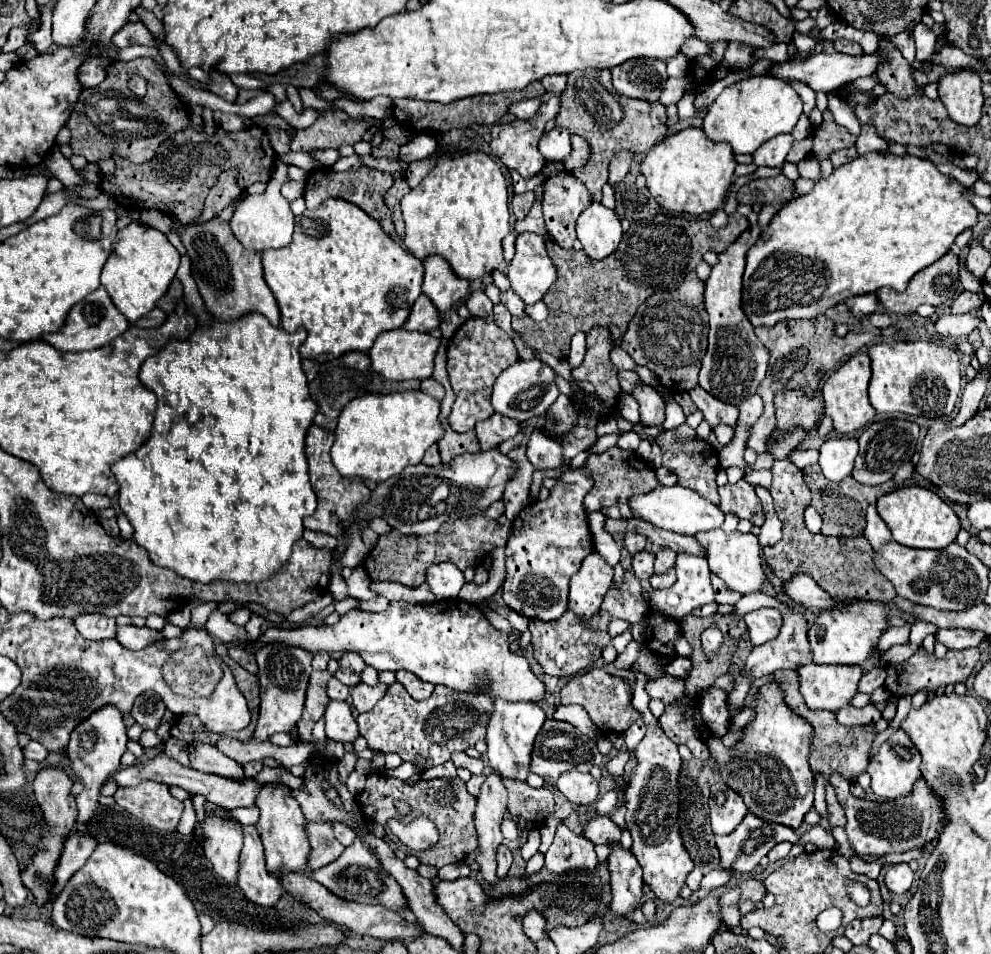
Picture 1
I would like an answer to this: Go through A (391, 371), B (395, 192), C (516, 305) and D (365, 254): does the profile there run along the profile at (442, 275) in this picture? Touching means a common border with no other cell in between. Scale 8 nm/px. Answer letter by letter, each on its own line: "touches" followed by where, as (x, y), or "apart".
A: apart
B: apart
C: apart
D: touches (423, 276)

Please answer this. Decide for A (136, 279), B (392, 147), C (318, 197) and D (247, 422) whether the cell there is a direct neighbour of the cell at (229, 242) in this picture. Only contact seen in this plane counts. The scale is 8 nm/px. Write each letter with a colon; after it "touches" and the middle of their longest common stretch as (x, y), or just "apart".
A: touches (154, 228)
B: apart
C: apart
D: touches (245, 313)

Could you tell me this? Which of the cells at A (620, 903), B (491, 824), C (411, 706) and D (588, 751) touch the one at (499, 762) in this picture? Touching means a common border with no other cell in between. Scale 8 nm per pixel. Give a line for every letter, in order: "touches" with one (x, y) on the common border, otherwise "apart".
A: apart
B: touches (498, 774)
C: touches (488, 718)
D: touches (532, 745)

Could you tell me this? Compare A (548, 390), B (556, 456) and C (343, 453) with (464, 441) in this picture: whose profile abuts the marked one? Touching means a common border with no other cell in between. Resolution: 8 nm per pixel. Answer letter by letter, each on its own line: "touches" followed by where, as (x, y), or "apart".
A: apart
B: apart
C: touches (442, 434)

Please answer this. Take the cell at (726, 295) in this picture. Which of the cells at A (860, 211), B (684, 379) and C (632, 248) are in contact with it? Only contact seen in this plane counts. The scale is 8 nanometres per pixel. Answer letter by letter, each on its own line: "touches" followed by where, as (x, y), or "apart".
A: touches (741, 282)
B: touches (707, 333)
C: touches (734, 240)

